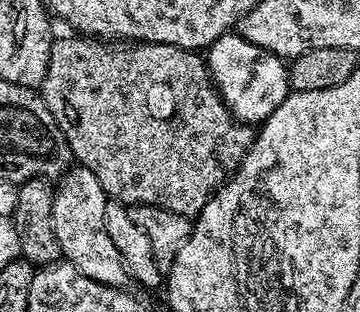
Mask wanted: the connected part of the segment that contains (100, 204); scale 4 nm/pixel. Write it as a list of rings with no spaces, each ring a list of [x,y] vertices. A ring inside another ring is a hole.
[[[76,164],[63,175],[59,185],[54,190],[52,227],[60,245],[63,261],[78,268],[82,276],[98,280],[98,284],[123,287],[129,281],[130,275],[118,248],[114,248],[114,240],[110,240],[110,232],[106,232],[104,227],[110,199],[105,194],[102,184],[98,184],[98,176],[94,176],[94,172],[90,172],[84,166]]]

